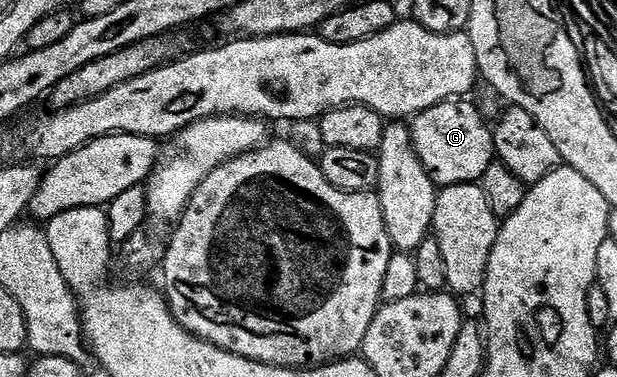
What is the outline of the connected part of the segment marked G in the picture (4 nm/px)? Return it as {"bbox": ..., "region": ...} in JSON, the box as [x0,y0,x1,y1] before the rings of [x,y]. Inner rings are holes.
{"bbox":[411,98,495,188],"region":[[[450,98],[413,115],[411,119],[413,147],[423,168],[431,176],[433,185],[438,188],[468,182],[480,183],[483,172],[487,172],[495,160],[490,123],[485,123],[480,108],[469,101],[473,100]]]}

